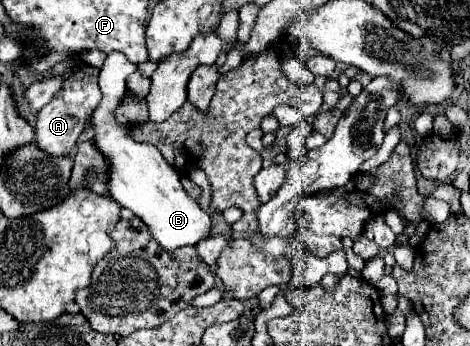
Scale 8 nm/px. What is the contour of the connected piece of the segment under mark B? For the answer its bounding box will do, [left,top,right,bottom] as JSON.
[90,53,210,251]

